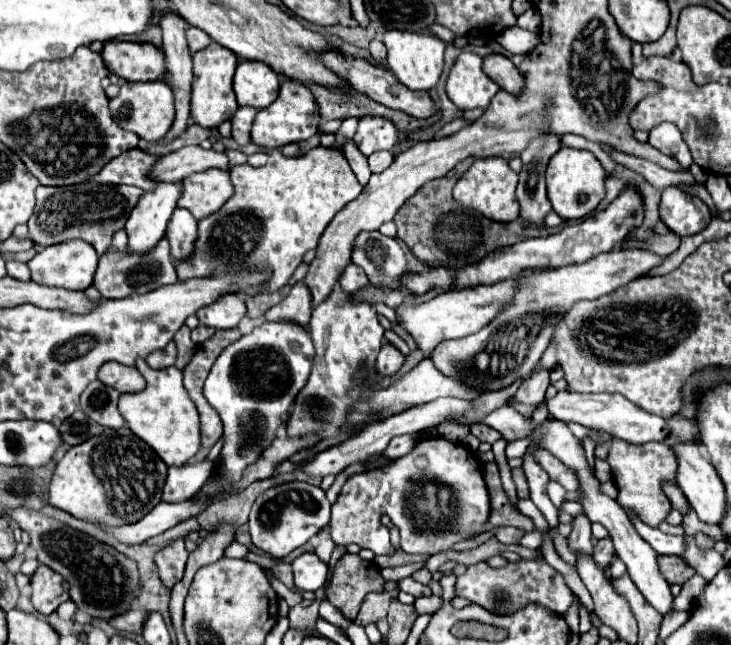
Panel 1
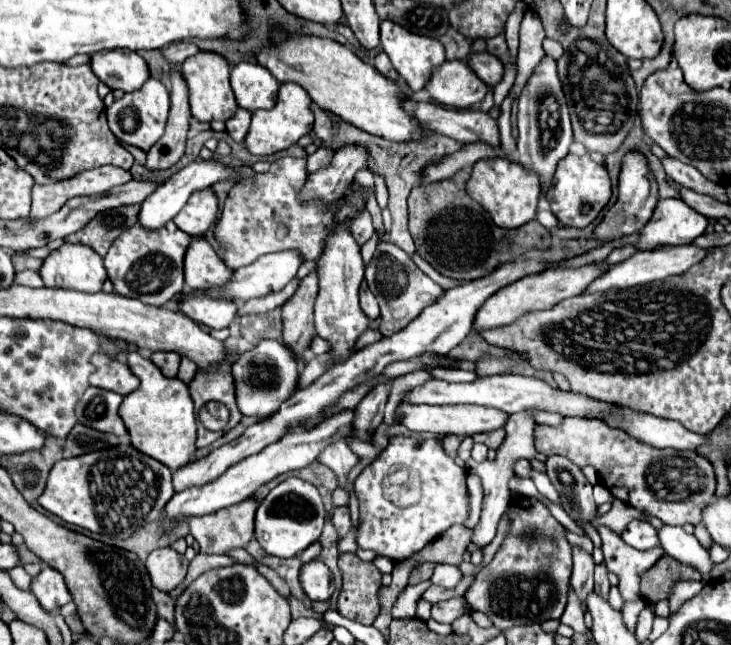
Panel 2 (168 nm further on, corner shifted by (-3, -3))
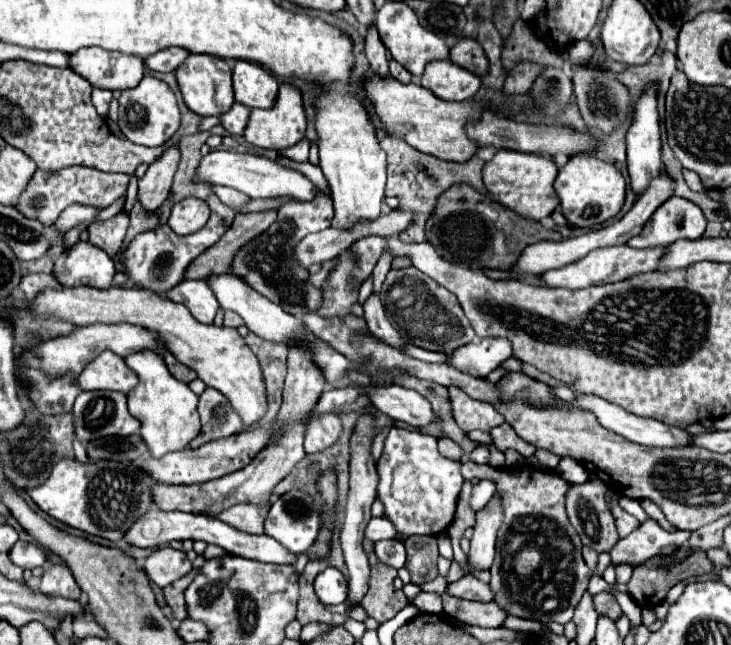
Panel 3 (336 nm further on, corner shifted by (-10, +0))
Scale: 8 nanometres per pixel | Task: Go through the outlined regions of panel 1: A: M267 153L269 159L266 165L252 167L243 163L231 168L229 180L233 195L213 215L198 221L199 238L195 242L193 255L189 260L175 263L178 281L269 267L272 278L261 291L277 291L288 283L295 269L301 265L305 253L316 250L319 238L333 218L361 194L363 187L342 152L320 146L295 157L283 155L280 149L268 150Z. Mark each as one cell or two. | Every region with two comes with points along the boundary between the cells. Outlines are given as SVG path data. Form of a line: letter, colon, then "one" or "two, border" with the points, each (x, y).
A: one

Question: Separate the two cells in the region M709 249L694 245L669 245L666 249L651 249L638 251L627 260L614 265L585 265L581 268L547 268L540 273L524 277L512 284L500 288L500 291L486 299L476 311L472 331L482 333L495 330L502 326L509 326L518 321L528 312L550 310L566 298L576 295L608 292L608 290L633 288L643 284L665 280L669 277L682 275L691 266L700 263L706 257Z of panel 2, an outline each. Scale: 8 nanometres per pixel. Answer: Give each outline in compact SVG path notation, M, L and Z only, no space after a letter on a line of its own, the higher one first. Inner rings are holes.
M669 245L666 249L651 249L648 251L638 251L627 260L609 265L606 272L597 276L589 286L583 290L583 294L608 292L608 290L633 288L643 284L665 280L669 277L682 275L691 266L700 263L706 257L709 249L699 248L694 245Z
M585 265L581 268L547 268L540 273L524 277L512 284L500 288L500 291L486 299L482 306L476 311L472 325L472 331L482 333L488 330L495 330L502 326L509 326L518 321L528 312L550 310L566 298L571 298L583 293L583 290L592 283L597 276L606 272L609 265Z

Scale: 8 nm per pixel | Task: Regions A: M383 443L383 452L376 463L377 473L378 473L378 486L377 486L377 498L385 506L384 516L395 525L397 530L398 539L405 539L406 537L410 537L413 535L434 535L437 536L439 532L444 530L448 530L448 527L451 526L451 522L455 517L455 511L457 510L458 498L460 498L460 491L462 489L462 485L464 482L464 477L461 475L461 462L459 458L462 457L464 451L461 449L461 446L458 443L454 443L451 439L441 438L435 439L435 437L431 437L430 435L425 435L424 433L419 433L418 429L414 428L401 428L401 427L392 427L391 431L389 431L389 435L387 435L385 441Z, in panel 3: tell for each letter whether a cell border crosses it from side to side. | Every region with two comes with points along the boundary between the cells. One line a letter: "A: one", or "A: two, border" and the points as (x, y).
A: two, border (438, 439), (437, 449), (444, 456), (458, 460)

